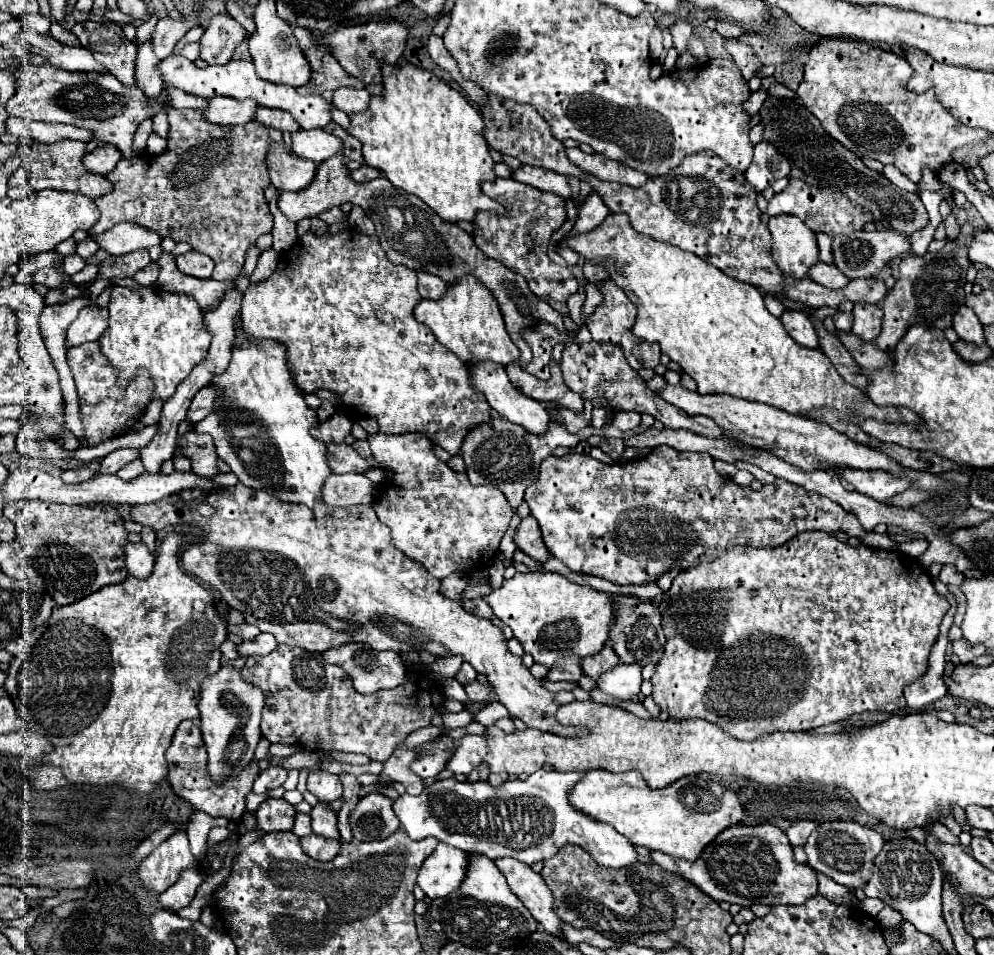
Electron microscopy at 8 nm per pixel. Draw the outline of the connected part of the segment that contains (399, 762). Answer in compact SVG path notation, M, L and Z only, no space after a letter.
M398 743L398 749L394 749L392 757L384 763L384 773L392 781L402 783L410 795L418 795L424 789L422 779L410 771L410 763L414 759L416 759L416 751L414 749L406 749L404 743Z

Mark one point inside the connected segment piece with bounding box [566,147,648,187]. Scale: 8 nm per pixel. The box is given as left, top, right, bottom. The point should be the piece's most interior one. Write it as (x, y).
(598, 165)

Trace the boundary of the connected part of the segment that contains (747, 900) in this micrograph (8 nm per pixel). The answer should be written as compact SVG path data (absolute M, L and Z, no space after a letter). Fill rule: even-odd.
M736 825L726 831L722 831L698 857L694 863L686 859L676 859L660 851L650 851L652 863L658 863L662 869L668 869L672 873L678 873L686 877L690 883L694 883L698 889L702 889L706 895L710 895L714 901L728 901L728 903L738 903L740 907L750 907L754 903L762 905L802 905L810 897L818 895L818 879L814 869L810 865L802 865L794 861L792 845L788 843L788 837L784 831L780 831L776 825Z

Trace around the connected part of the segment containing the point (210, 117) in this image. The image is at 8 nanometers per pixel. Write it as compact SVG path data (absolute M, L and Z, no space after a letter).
M212 97L208 99L208 109L202 117L216 125L244 125L256 117L256 101L234 101L232 97Z

